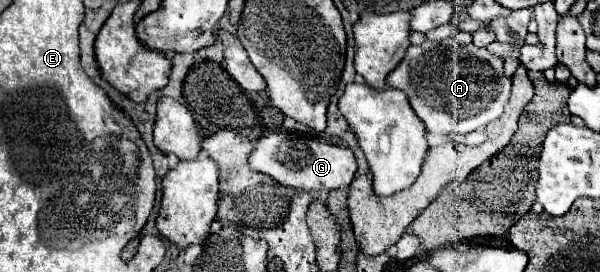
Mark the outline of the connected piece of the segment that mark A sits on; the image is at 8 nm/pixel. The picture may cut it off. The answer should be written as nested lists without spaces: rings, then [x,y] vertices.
[[[455,39],[445,41],[423,41],[417,47],[409,47],[403,61],[395,67],[395,71],[387,77],[387,85],[393,89],[401,89],[417,117],[425,123],[429,133],[439,135],[455,135],[455,133],[469,133],[475,129],[483,129],[487,123],[497,119],[509,101],[511,79],[503,73],[503,59],[491,55],[487,49],[479,49],[473,43],[457,45]]]

